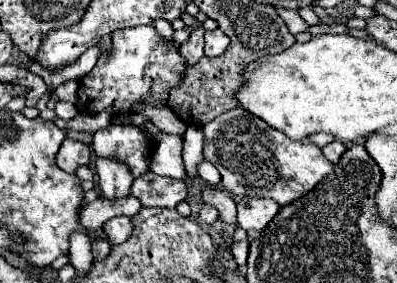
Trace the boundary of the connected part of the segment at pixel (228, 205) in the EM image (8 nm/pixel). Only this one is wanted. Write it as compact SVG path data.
M205 186L201 190L201 198L203 198L203 202L207 202L219 210L219 220L235 224L235 216L237 216L235 202L227 192L223 192L221 188L215 188L215 186Z

